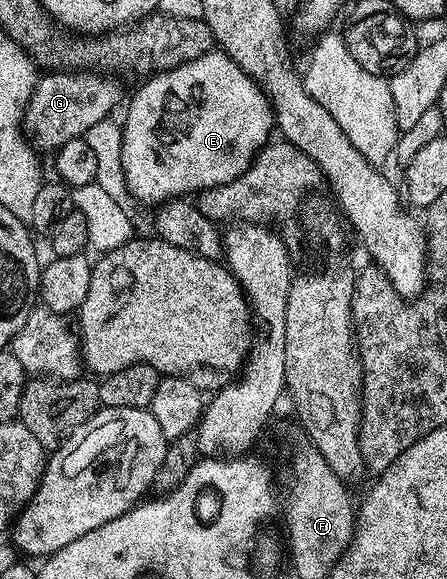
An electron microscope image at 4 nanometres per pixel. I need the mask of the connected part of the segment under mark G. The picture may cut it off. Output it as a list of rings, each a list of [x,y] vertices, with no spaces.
[[[49,70],[38,79],[29,99],[24,123],[32,143],[38,149],[56,150],[63,146],[63,142],[84,137],[95,122],[113,112],[112,108],[121,100],[121,84],[115,77],[104,76],[99,71]]]

